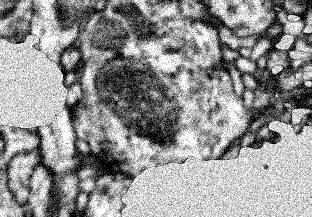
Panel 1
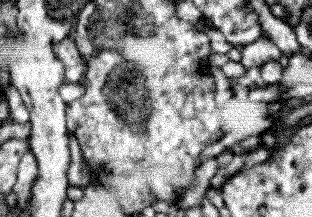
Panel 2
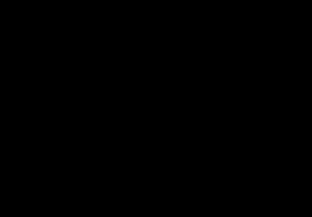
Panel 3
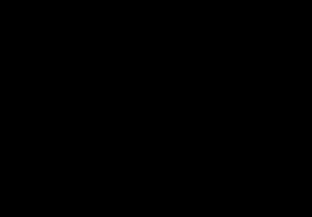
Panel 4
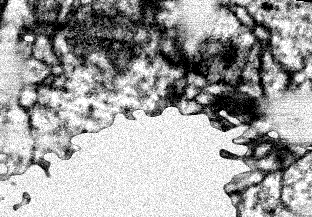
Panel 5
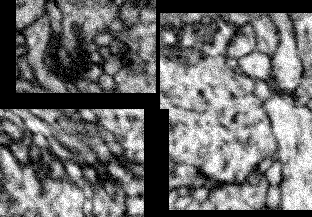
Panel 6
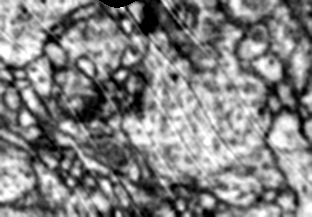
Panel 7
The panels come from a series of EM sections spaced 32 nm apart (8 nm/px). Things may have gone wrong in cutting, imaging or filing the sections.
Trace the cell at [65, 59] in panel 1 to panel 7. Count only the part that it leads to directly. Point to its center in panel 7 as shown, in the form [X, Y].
[256, 44]

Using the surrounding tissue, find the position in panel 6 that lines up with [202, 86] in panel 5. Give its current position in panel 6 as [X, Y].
[93, 43]

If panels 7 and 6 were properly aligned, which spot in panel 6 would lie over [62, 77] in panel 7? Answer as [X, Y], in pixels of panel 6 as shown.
[55, 41]

